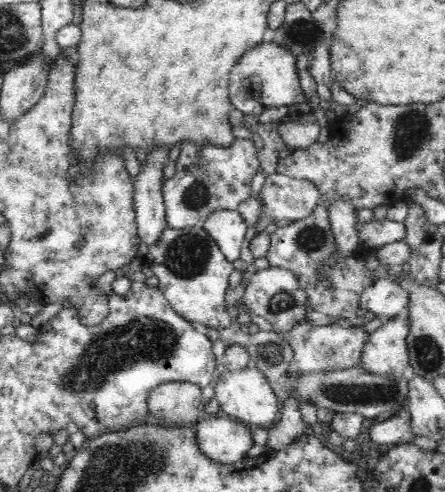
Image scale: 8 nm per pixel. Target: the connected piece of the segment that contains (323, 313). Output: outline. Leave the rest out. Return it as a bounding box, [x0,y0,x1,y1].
[266,205,376,326]

